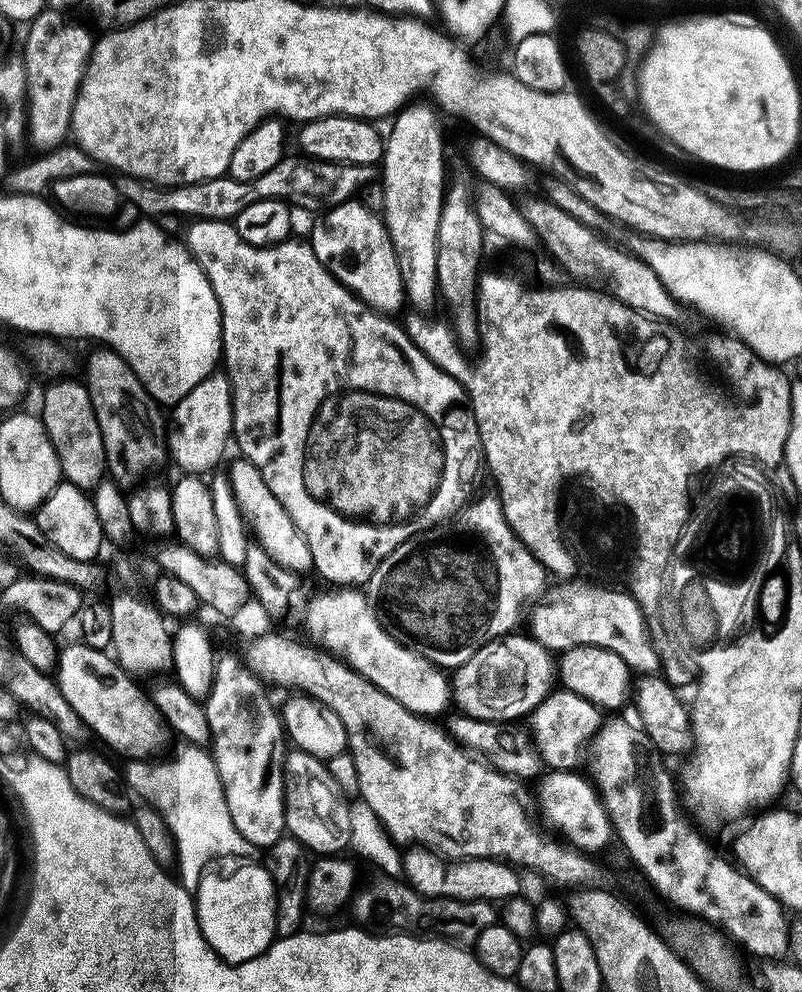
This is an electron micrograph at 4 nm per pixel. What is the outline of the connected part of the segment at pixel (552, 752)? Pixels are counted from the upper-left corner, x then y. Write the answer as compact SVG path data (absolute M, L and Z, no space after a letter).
M567 690L549 692L547 698L530 714L532 740L536 743L534 748L540 760L552 770L575 769L587 738L599 727L601 719L602 714L597 705L582 699L578 694Z

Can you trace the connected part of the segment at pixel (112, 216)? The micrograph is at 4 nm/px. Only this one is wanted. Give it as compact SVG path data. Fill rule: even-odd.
M91 172L85 176L71 176L65 180L55 180L41 193L46 207L58 214L62 222L75 226L78 230L90 229L108 235L125 235L142 222L142 214L131 202L124 199L111 175L100 176Z

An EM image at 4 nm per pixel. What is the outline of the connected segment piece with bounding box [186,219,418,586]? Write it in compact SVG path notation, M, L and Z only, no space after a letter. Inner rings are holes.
M193 219L189 224L192 225L188 228L186 247L202 266L220 303L222 368L232 384L234 444L244 451L241 452L243 459L261 472L270 493L282 504L283 512L292 519L294 526L300 529L310 546L315 575L329 580L332 586L367 585L380 561L417 535L418 526L372 530L346 524L332 512L314 504L306 496L298 476L302 450L312 450L308 438L312 434L310 414L322 394L326 372L330 368L326 362L326 350L320 344L334 344L336 332L340 332L336 326L338 322L328 314L340 314L344 306L356 306L359 299L328 271L328 266L314 254L311 243L299 244L296 238L289 238L283 244L255 248L236 233L235 223Z

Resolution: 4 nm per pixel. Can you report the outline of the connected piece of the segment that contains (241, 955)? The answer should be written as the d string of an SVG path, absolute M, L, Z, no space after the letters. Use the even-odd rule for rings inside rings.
M242 862L228 874L204 873L194 892L196 917L207 944L228 964L261 956L276 938L275 884L267 867Z

